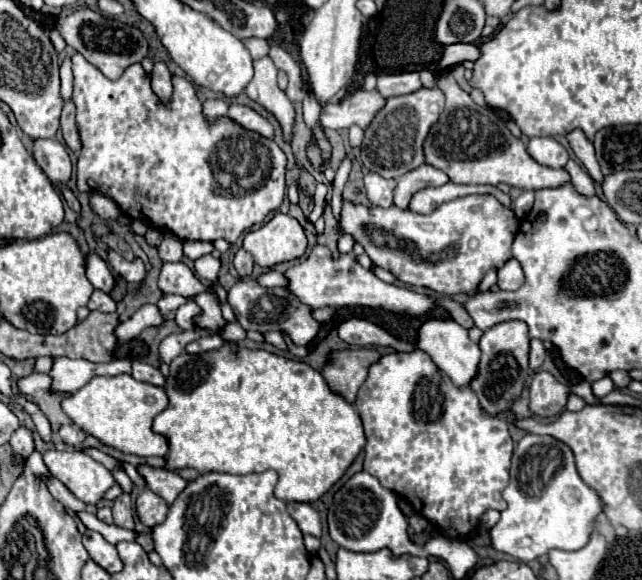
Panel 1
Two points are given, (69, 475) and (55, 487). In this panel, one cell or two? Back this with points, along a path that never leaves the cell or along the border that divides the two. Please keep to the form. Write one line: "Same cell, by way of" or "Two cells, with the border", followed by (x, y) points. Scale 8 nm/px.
Two cells, with the border (49, 474), (52, 474), (54, 477), (56, 477), (56, 479), (59, 479), (78, 499), (80, 499), (80, 501), (83, 501), (87, 506)

